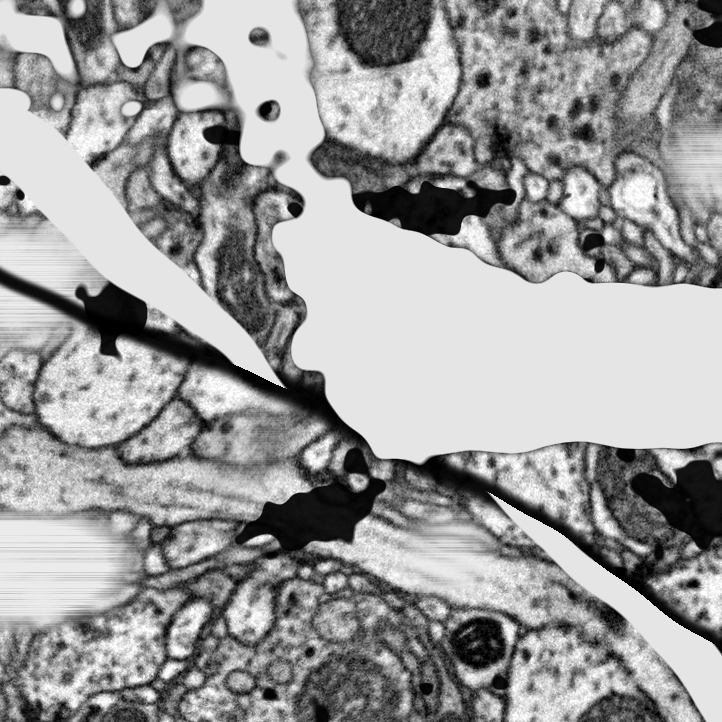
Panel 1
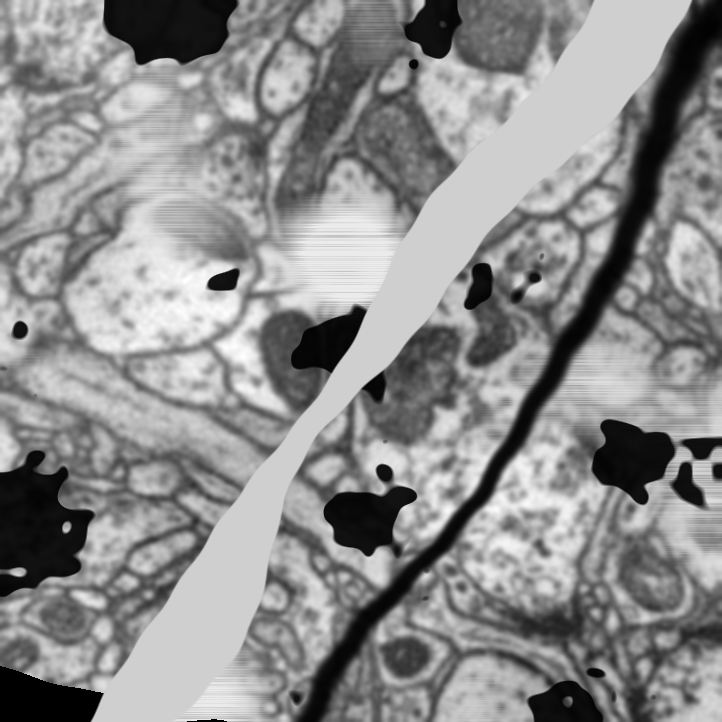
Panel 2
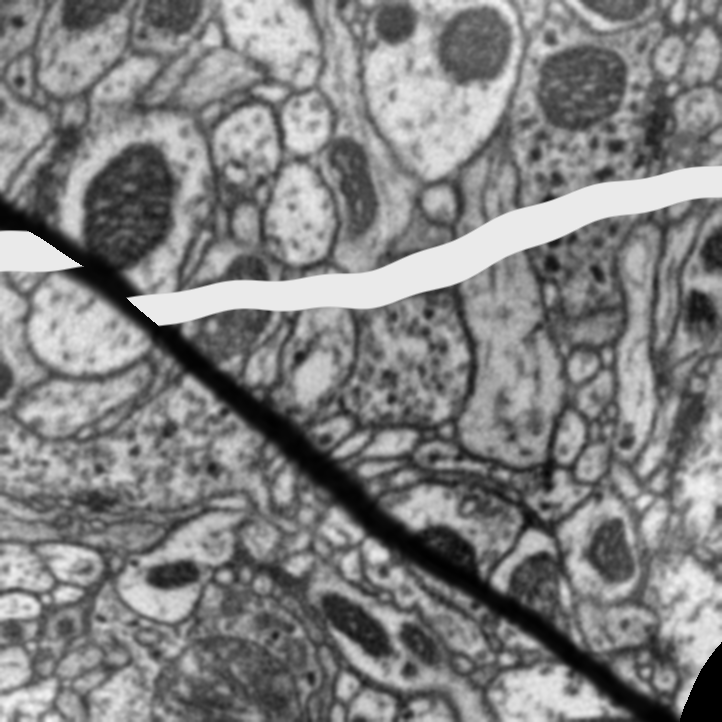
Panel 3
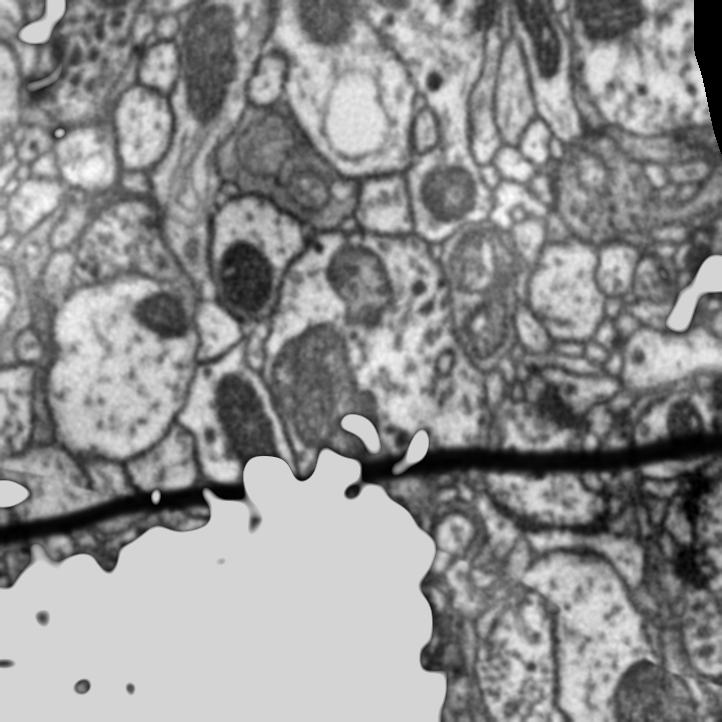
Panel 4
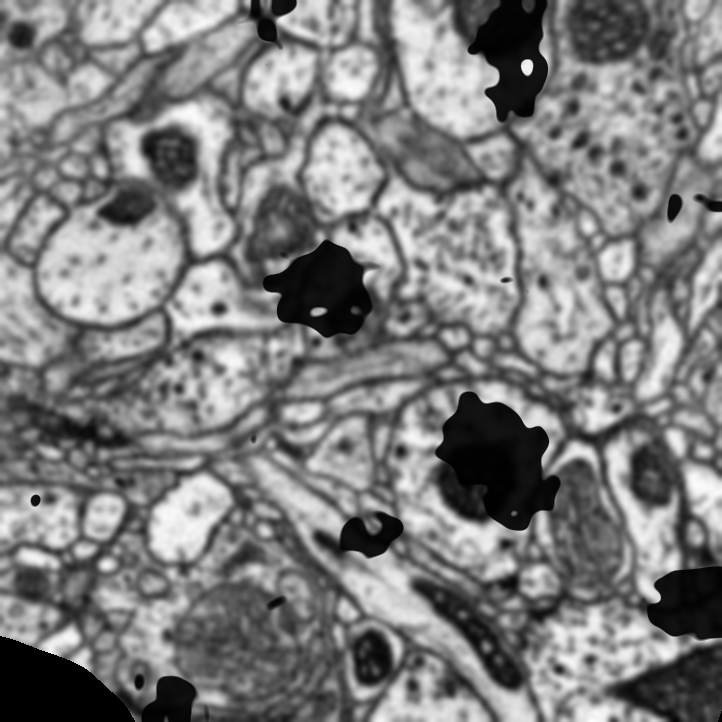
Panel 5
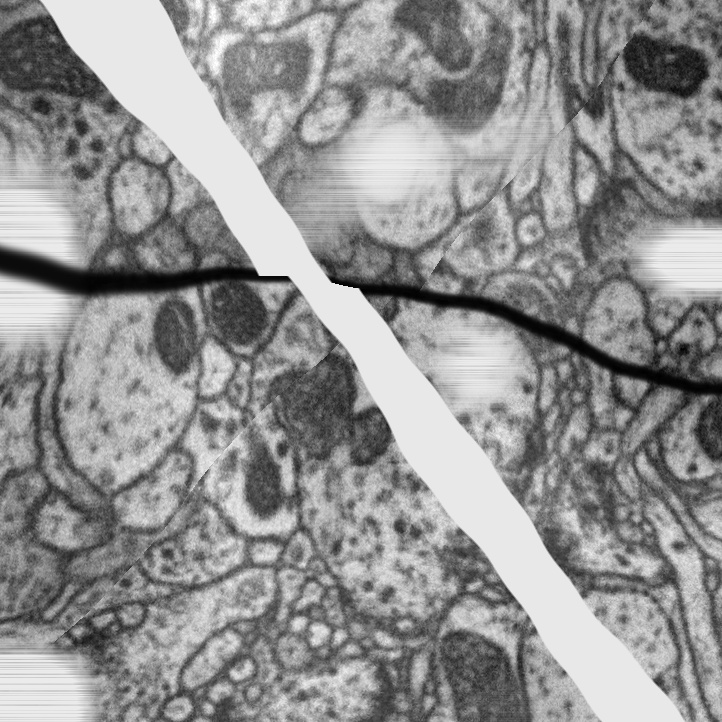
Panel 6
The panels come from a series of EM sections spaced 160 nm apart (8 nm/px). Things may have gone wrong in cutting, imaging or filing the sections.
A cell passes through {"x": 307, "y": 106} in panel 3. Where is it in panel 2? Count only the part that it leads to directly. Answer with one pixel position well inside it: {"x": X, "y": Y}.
{"x": 399, "y": 77}

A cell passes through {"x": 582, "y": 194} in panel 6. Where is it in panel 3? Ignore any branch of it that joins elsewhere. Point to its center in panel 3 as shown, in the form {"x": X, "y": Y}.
{"x": 581, "y": 365}

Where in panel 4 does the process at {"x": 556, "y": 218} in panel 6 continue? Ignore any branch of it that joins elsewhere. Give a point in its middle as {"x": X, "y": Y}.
{"x": 515, "y": 108}

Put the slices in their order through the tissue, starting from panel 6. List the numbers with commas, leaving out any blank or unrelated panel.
6, 4, 2, 1, 5, 3

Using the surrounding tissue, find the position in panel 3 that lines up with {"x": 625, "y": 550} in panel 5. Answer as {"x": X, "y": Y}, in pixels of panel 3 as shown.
{"x": 583, "y": 641}

